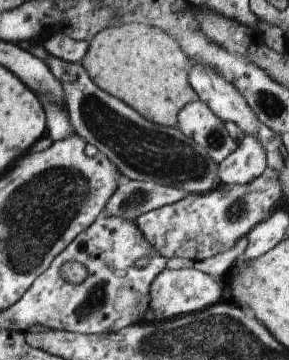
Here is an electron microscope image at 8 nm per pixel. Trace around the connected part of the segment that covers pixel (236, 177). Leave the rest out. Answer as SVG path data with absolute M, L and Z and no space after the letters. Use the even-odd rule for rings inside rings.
M245 134L238 144L238 149L218 164L217 174L223 187L249 184L268 167L267 151L256 136Z

